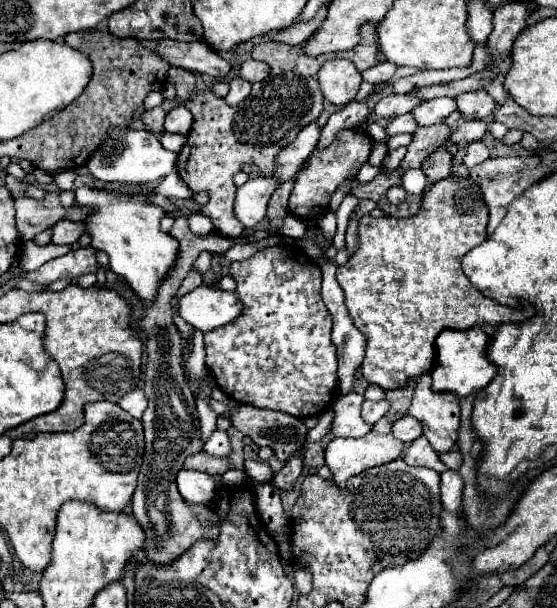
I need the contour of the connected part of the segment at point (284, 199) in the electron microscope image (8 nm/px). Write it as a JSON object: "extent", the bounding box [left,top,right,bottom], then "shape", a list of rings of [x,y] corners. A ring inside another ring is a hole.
{"extent":[266,181,294,219],"shape":[[[294,181],[284,183],[280,189],[274,191],[274,195],[270,197],[270,203],[268,203],[268,211],[266,211],[268,219],[284,219],[284,217],[288,217],[288,197],[290,197],[292,187],[294,187]]]}

